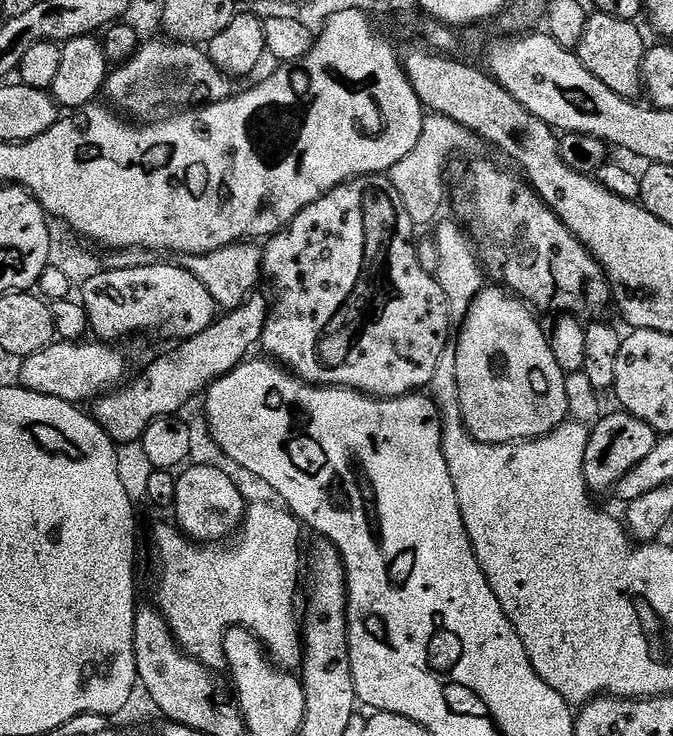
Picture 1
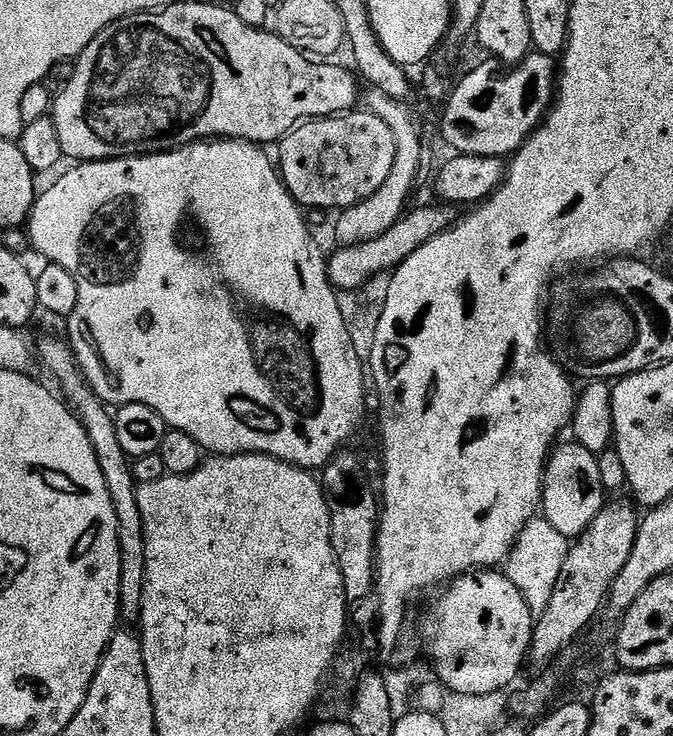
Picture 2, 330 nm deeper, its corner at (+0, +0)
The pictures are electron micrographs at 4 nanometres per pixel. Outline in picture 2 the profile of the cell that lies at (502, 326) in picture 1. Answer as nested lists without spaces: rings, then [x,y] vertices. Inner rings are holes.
[[[575,442],[563,444],[553,447],[544,467],[542,516],[550,522],[550,526],[554,526],[554,530],[558,530],[558,534],[575,538],[588,529],[594,518],[598,518],[606,503],[606,491],[598,470],[597,453]]]

